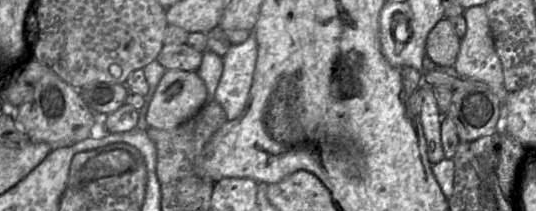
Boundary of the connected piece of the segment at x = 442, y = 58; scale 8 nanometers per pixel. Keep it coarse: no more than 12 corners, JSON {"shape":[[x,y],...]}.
{"shape":[[448,19],[429,32],[425,55],[454,66],[460,40]]}

